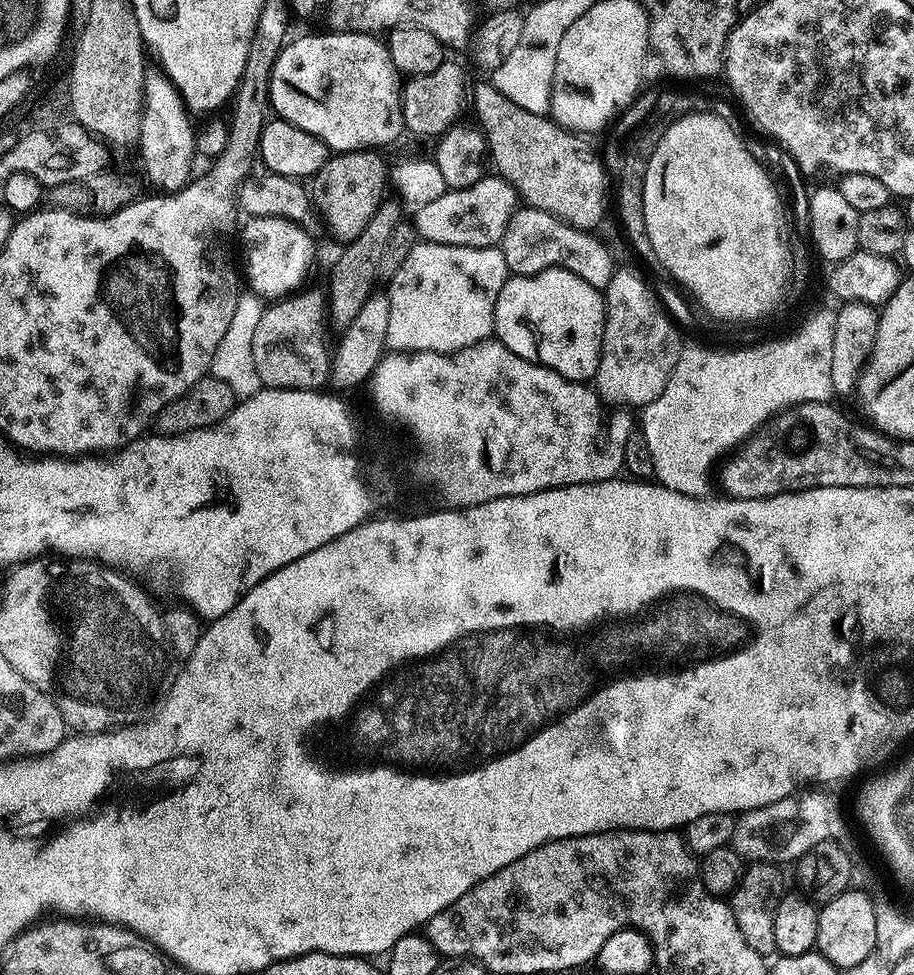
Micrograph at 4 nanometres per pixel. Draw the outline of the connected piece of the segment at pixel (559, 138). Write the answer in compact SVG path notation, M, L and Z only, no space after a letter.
M473 83L470 88L470 108L476 111L475 123L482 129L487 140L490 160L496 163L495 171L503 176L513 188L516 195L527 207L537 208L565 220L570 226L585 230L596 230L604 216L604 195L609 195L610 181L601 157L592 153L587 139L573 134L569 129L560 127L555 120L530 114L520 106L514 106L506 94L502 94L494 85L477 88Z

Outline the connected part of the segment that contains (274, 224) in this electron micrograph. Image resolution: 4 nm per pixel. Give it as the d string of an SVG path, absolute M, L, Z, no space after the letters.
M262 217L262 218L252 218L249 219L248 224L245 226L243 225L242 231L241 231L241 238L243 236L244 242L247 245L246 248L246 270L244 269L244 274L248 283L248 280L250 282L251 288L249 288L255 295L258 295L266 300L277 300L281 299L287 295L291 295L292 292L297 291L304 283L303 282L311 264L312 260L314 258L314 238L311 233L306 231L305 229L301 228L299 225L286 220L284 218L272 218L272 217Z

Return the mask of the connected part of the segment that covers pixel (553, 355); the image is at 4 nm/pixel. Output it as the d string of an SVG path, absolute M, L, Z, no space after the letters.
M547 268L533 276L509 275L494 306L492 327L495 339L514 350L518 358L526 358L531 364L543 364L564 380L588 382L595 377L600 361L604 337L604 310L601 289L590 286L590 282L582 282L578 274L570 274L570 270L565 268Z

